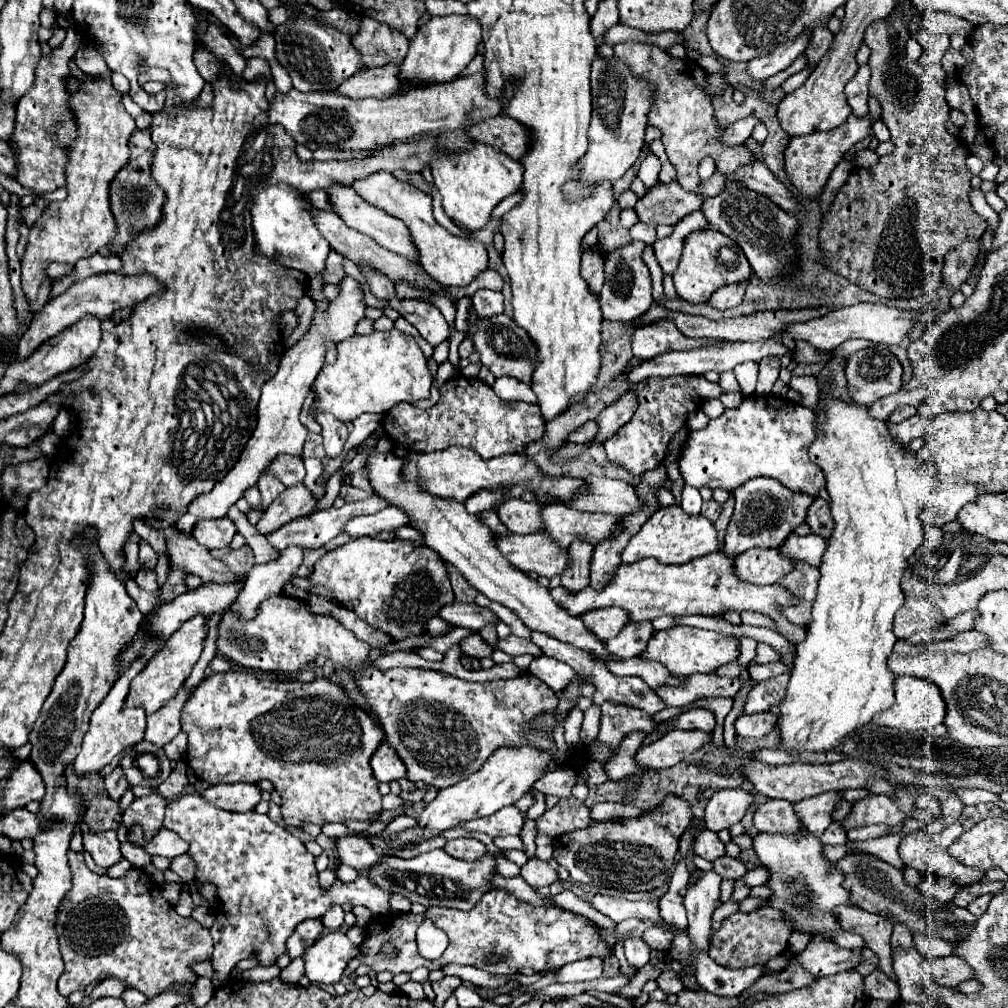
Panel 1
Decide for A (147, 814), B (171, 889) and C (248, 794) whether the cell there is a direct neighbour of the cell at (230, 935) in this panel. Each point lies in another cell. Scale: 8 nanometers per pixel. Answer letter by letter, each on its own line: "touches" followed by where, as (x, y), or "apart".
A: touches (163, 813)
B: apart
C: touches (223, 809)

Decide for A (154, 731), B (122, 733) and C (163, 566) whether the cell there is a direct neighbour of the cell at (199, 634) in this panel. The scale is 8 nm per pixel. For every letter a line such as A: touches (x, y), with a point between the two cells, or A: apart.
A: touches (164, 702)
B: touches (136, 676)
C: apart

